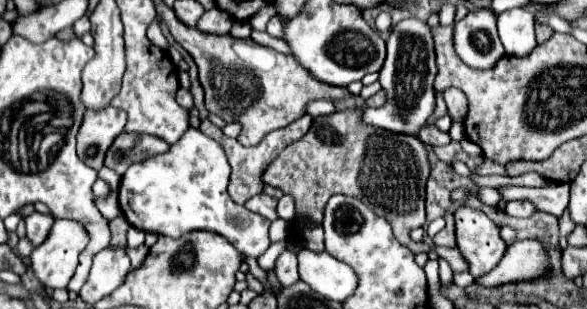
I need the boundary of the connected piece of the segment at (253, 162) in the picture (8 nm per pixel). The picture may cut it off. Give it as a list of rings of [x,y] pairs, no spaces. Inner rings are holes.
[[[305,114],[303,118],[295,120],[295,122],[293,122],[293,124],[289,124],[289,126],[269,132],[269,134],[261,140],[261,144],[259,144],[259,146],[253,146],[253,148],[245,148],[245,146],[241,146],[235,138],[227,138],[227,136],[225,136],[225,134],[215,126],[215,124],[211,124],[209,120],[203,120],[199,130],[201,130],[205,136],[213,138],[215,142],[221,142],[221,148],[225,150],[227,160],[229,160],[229,164],[231,164],[229,196],[233,198],[233,202],[237,202],[237,204],[245,204],[249,198],[253,198],[253,196],[261,194],[261,190],[263,190],[261,174],[265,172],[265,168],[267,168],[267,166],[269,166],[269,164],[279,156],[279,152],[281,152],[287,144],[291,144],[291,142],[295,142],[295,140],[301,140],[301,138],[307,134],[307,130],[311,128],[311,122],[313,122],[313,116]]]

